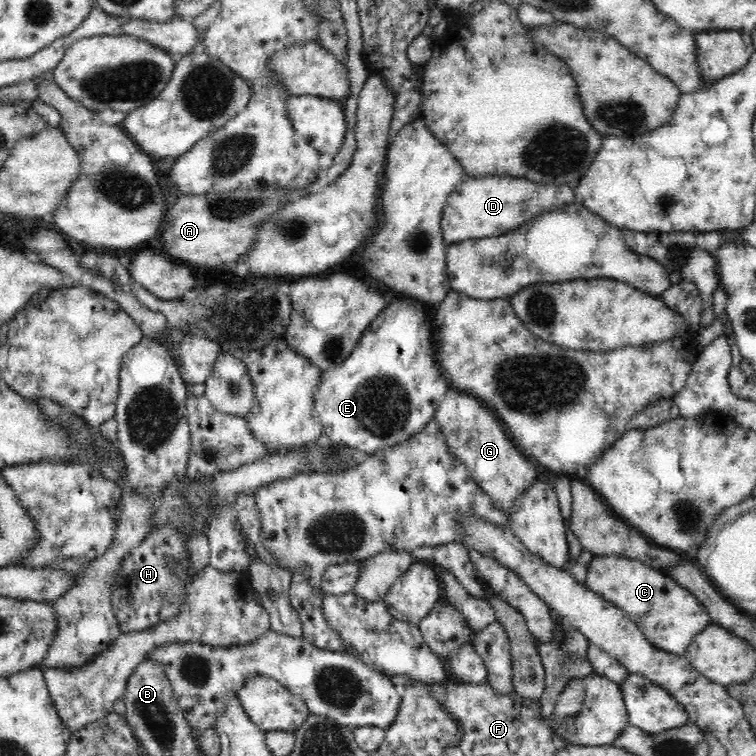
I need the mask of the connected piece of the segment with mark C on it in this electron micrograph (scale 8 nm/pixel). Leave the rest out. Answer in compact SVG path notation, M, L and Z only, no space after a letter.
M618 555L594 556L584 583L631 617L650 644L669 653L684 654L689 642L711 623L708 611L687 588L639 560Z

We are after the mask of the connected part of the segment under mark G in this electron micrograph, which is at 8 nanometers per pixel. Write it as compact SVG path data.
M450 386L434 417L451 454L510 518L513 502L537 479L536 463L522 455L494 412L470 394L463 394Z

